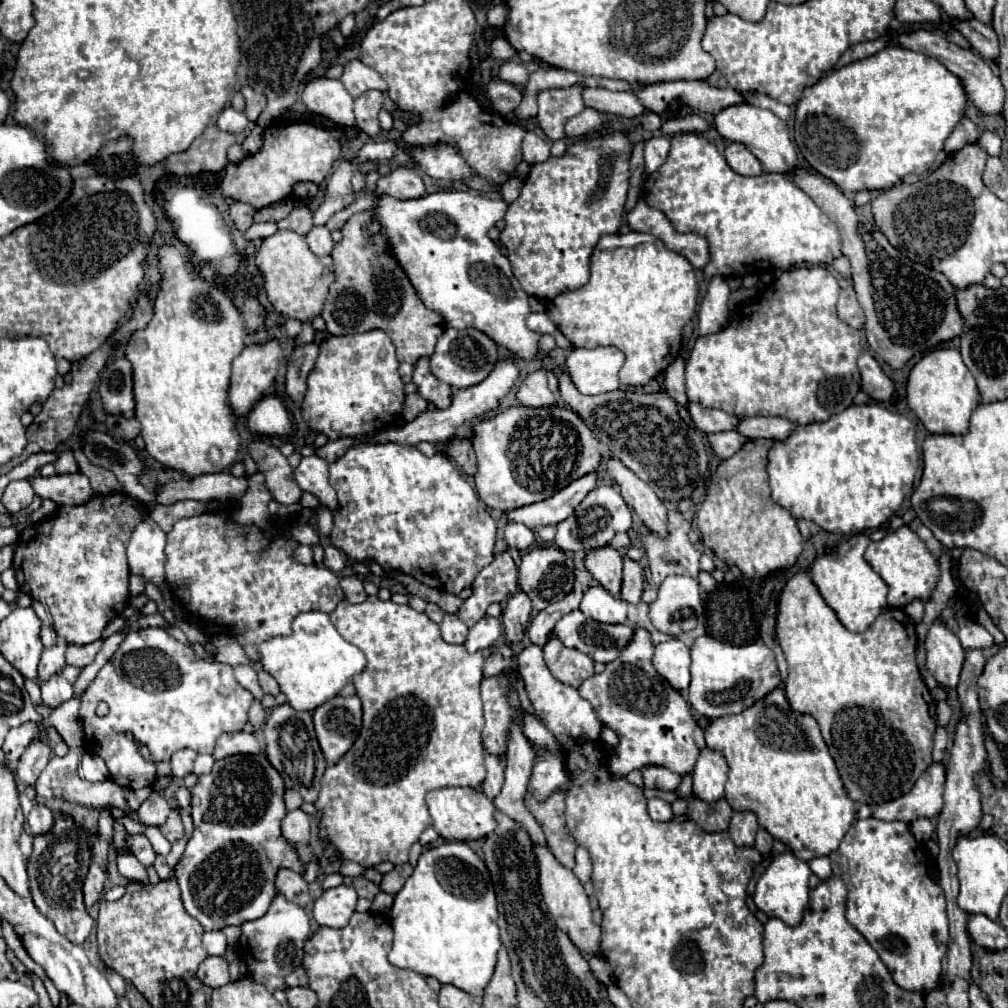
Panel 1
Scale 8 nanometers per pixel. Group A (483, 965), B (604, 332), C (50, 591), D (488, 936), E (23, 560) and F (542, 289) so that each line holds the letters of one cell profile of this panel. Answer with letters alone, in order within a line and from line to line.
A D
B
C E
F

